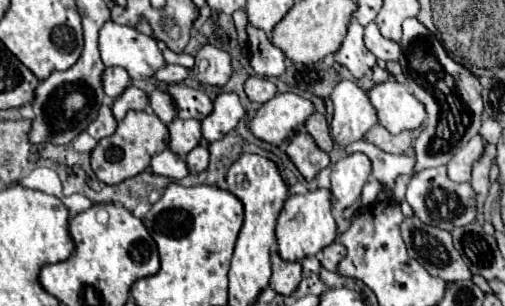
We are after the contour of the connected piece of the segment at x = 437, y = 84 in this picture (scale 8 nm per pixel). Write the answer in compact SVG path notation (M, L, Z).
M408 19L402 27L404 35L400 67L404 77L408 77L406 87L426 107L426 123L414 141L414 171L422 171L426 167L446 165L450 157L478 133L482 115L482 85L474 73L470 73L464 65L456 63L446 53L440 39L430 33L418 19Z

